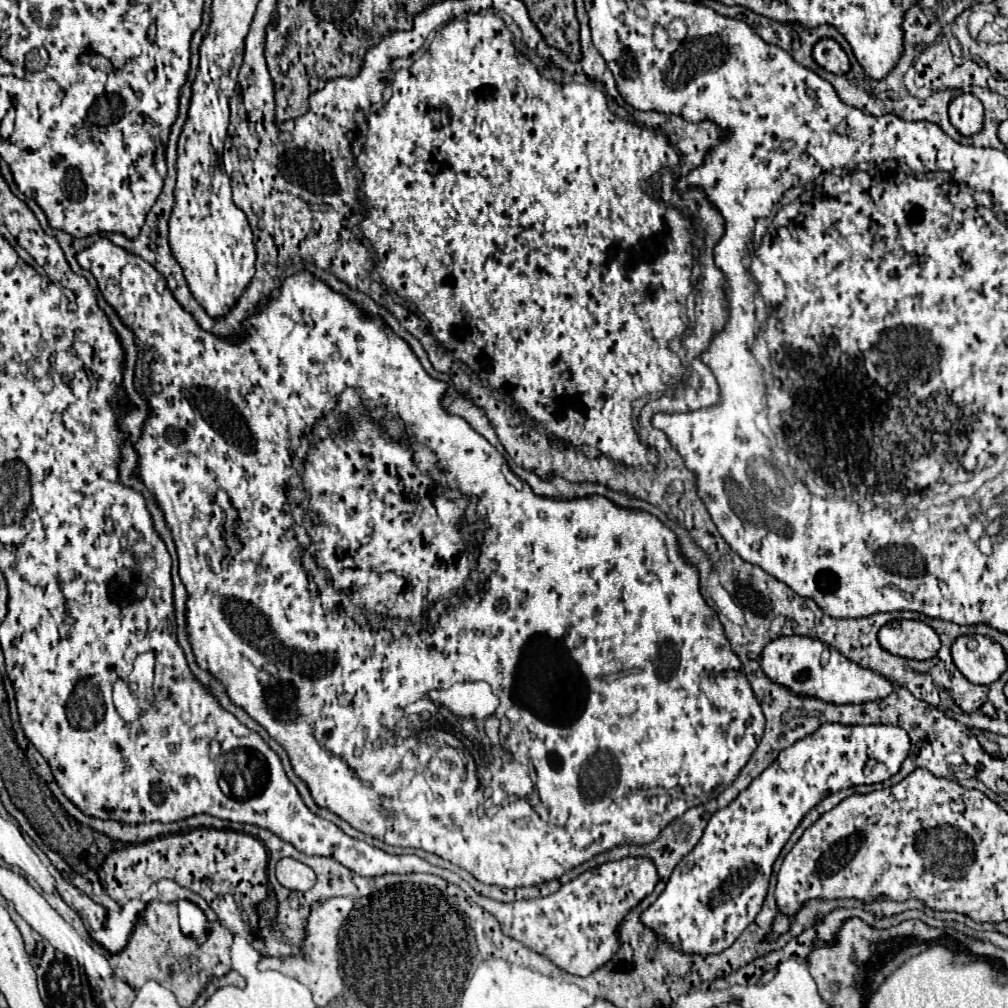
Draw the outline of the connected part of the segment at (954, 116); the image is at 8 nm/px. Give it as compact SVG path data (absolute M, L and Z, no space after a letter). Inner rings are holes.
M960 94L950 104L950 122L962 136L974 136L984 126L982 102L972 94Z

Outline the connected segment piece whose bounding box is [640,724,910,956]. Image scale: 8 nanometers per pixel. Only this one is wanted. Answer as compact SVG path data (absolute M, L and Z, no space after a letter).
M822 724L814 734L798 740L790 748L784 748L778 758L758 776L754 782L742 790L736 800L726 808L718 810L694 846L680 864L674 868L664 892L650 904L642 914L640 922L656 932L664 942L684 954L720 954L742 934L742 930L754 922L766 898L768 880L772 874L772 864L776 862L780 850L788 842L800 820L828 794L842 788L858 784L878 784L894 776L910 750L910 738L900 726L844 726L844 724Z

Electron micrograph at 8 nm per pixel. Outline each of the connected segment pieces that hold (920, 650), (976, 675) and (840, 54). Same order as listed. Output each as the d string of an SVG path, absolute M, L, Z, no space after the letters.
M898 620L882 626L878 642L886 652L908 660L930 660L940 648L938 634L918 620Z
M960 636L952 644L952 660L972 684L992 684L1006 670L1002 646L984 636Z
M824 38L814 46L814 60L818 66L822 66L826 72L832 74L846 74L850 70L850 62L846 52L840 48L836 40Z

